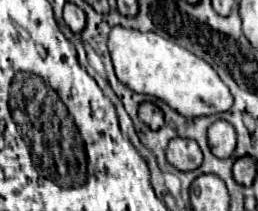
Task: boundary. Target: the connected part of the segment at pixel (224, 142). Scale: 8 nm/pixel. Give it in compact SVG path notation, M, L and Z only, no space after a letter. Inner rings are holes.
M218 120L208 128L208 144L218 158L230 158L236 148L236 130L232 124Z

